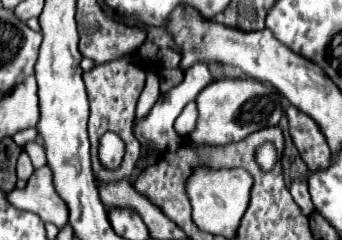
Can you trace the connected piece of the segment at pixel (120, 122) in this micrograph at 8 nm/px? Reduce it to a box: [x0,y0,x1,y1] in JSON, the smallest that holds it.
[84,56,146,182]

